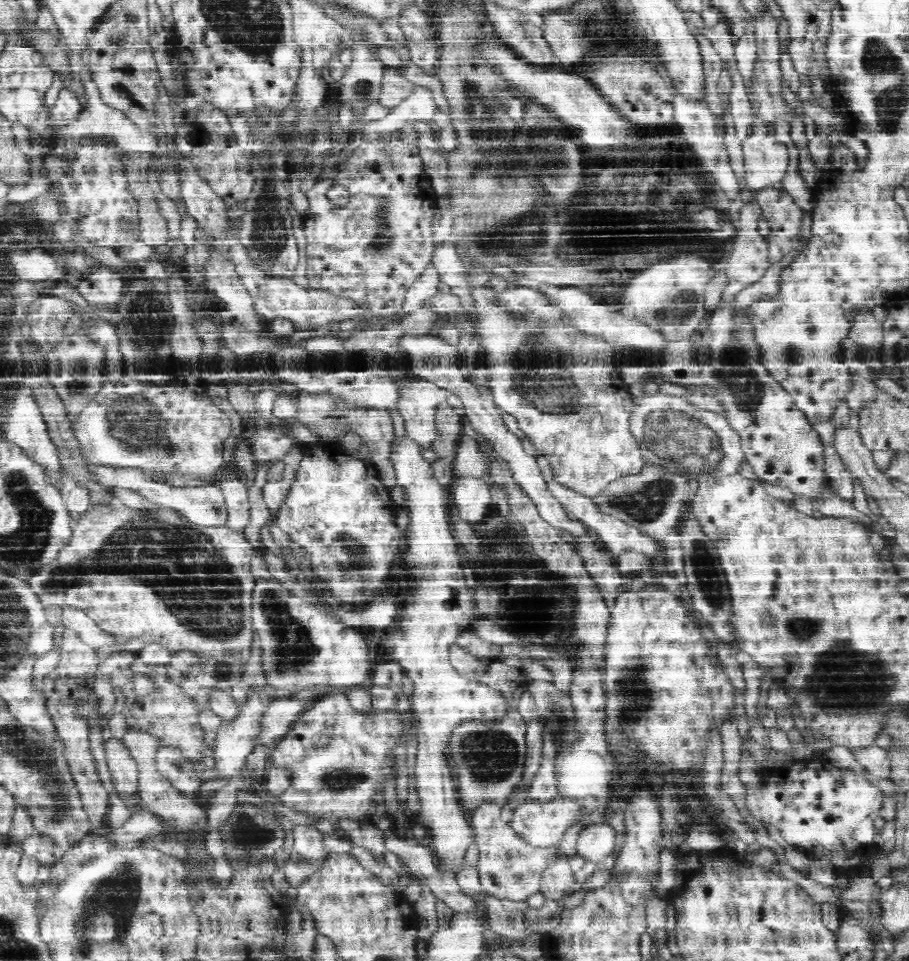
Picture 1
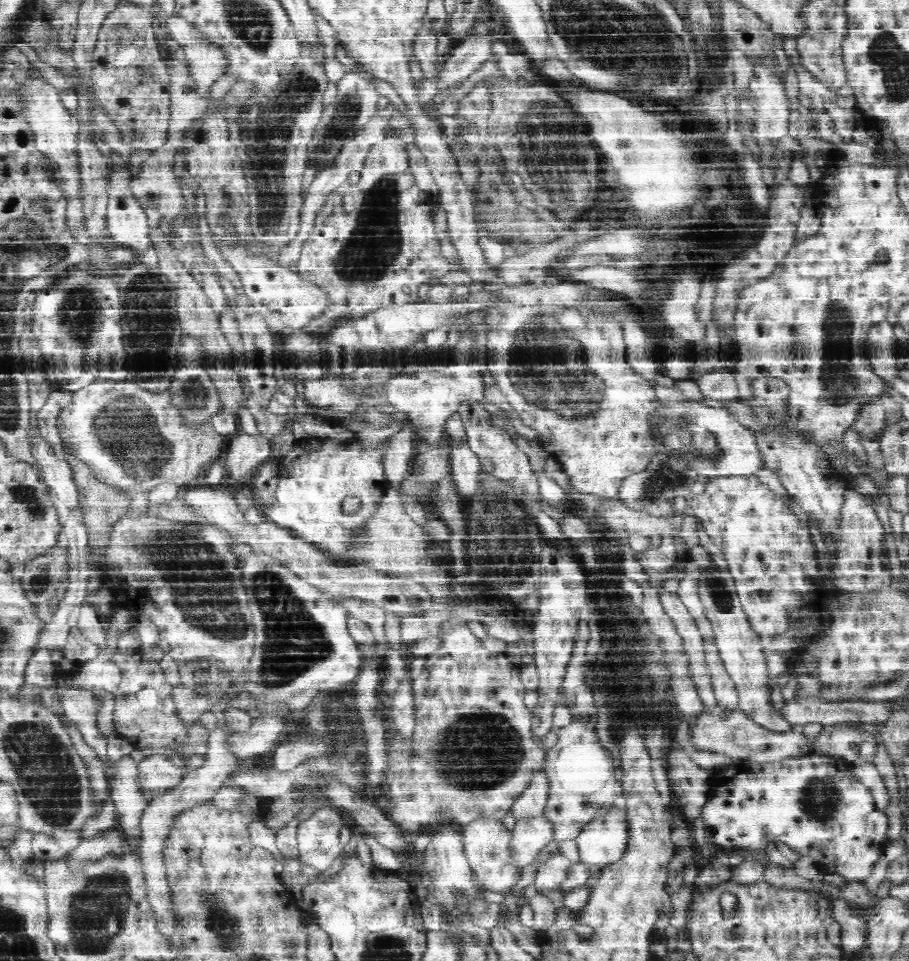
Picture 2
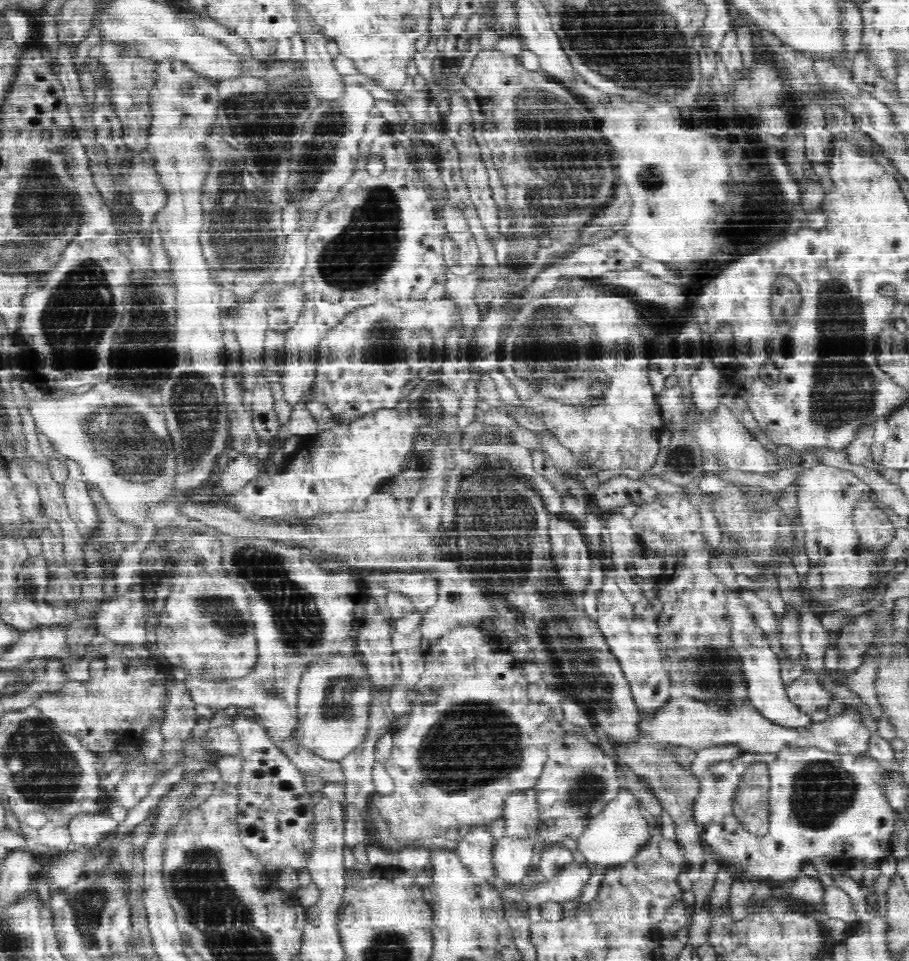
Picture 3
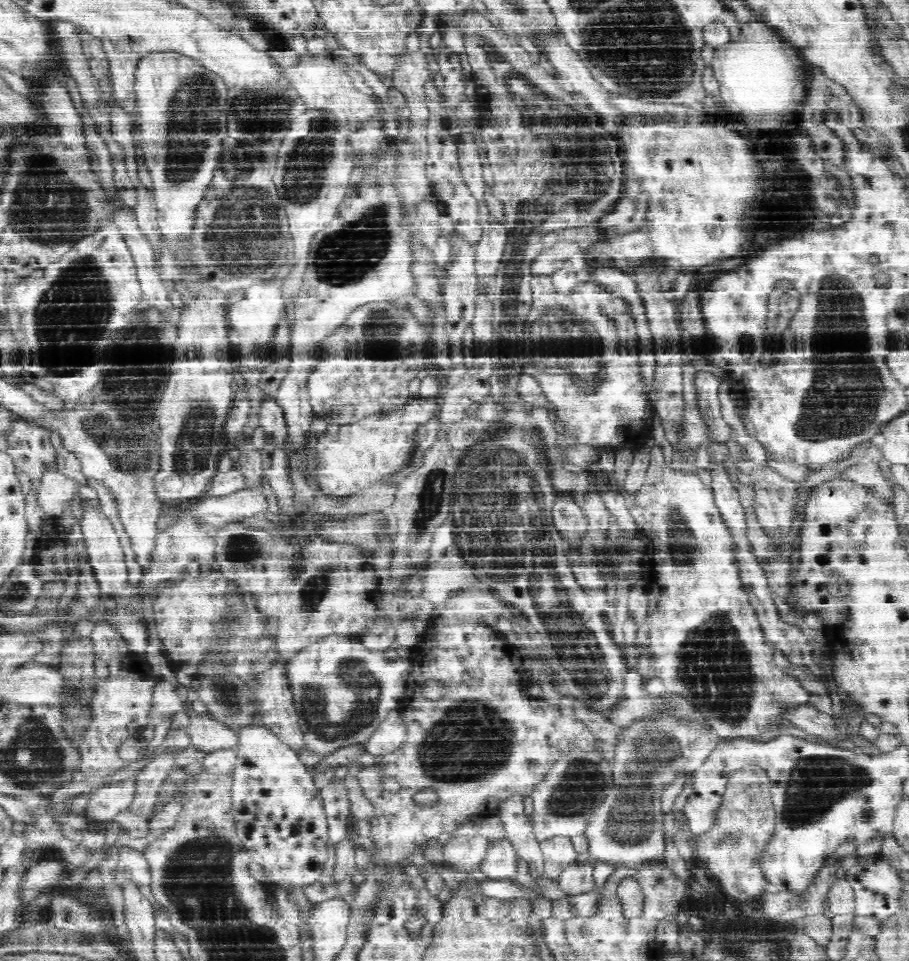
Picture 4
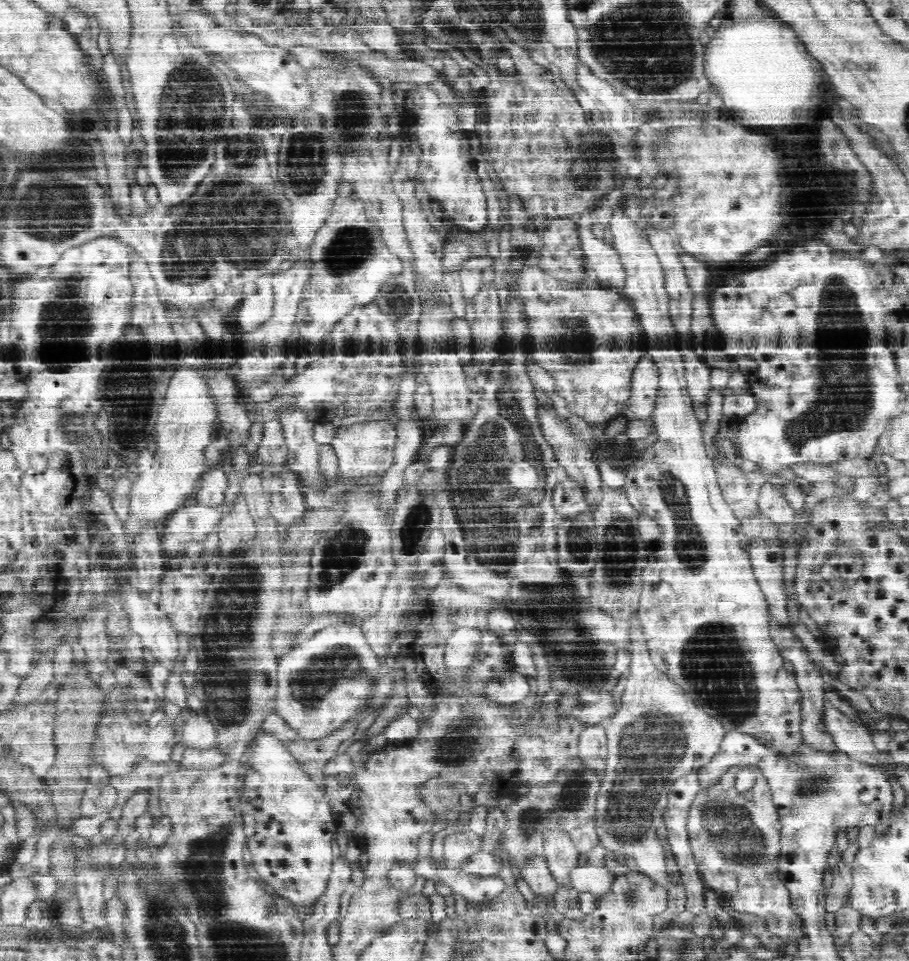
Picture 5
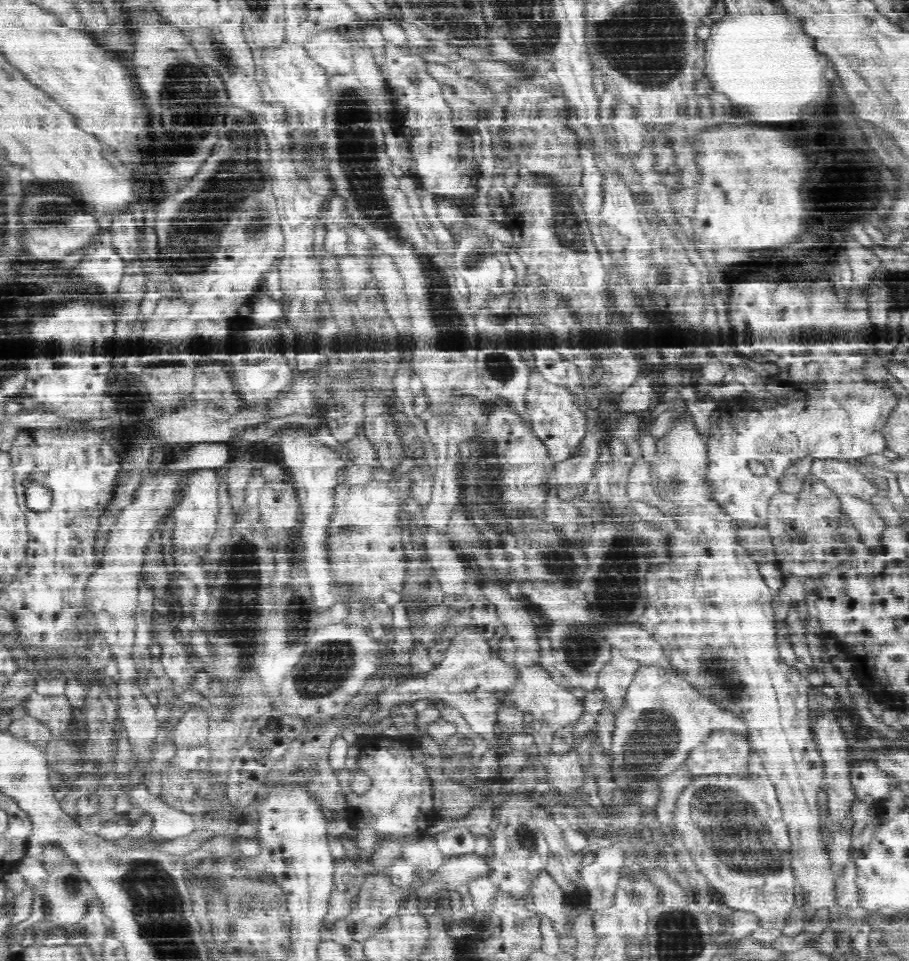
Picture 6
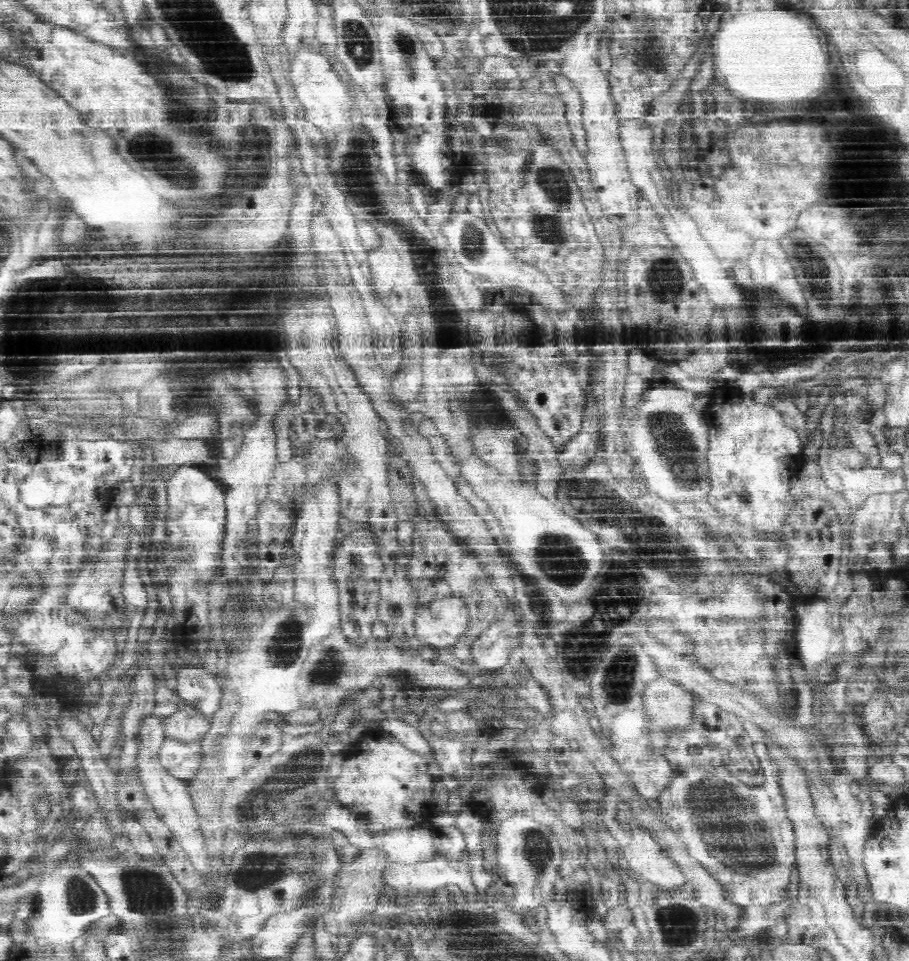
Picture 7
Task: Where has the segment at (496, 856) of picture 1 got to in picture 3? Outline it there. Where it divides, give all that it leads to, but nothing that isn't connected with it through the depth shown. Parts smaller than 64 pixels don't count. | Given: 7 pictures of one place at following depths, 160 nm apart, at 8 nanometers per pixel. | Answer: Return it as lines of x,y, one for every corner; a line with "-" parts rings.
478,825
462,837
452,851
476,877
485,880
492,879
494,877
492,846
495,841
482,825

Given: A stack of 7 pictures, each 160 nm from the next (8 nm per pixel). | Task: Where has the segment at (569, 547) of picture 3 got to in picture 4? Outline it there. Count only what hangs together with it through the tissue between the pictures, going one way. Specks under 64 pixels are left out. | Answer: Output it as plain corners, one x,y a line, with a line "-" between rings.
559,492
554,501
554,522
560,532
564,532
566,540
576,540
586,532
586,518
578,502
572,498
570,492

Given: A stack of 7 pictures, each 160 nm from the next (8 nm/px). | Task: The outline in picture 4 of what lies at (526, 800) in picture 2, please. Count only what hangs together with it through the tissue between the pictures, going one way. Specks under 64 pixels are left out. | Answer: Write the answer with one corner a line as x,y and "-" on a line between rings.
522,795
504,798
500,802
496,816
502,820
507,832
507,839
511,842
518,857
528,864
528,873
533,878
540,878
545,874
545,860
539,842
532,834
532,826
524,814

